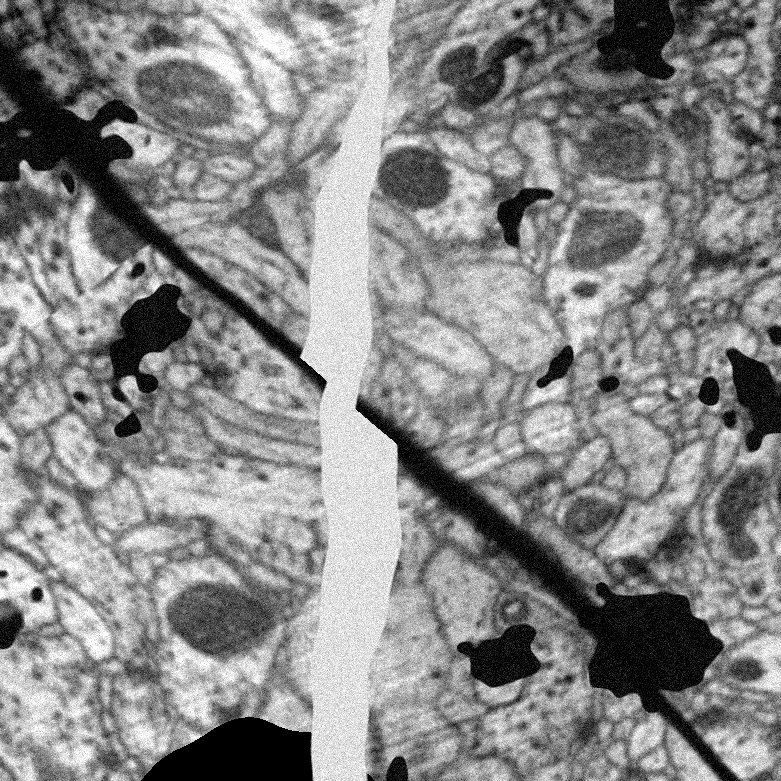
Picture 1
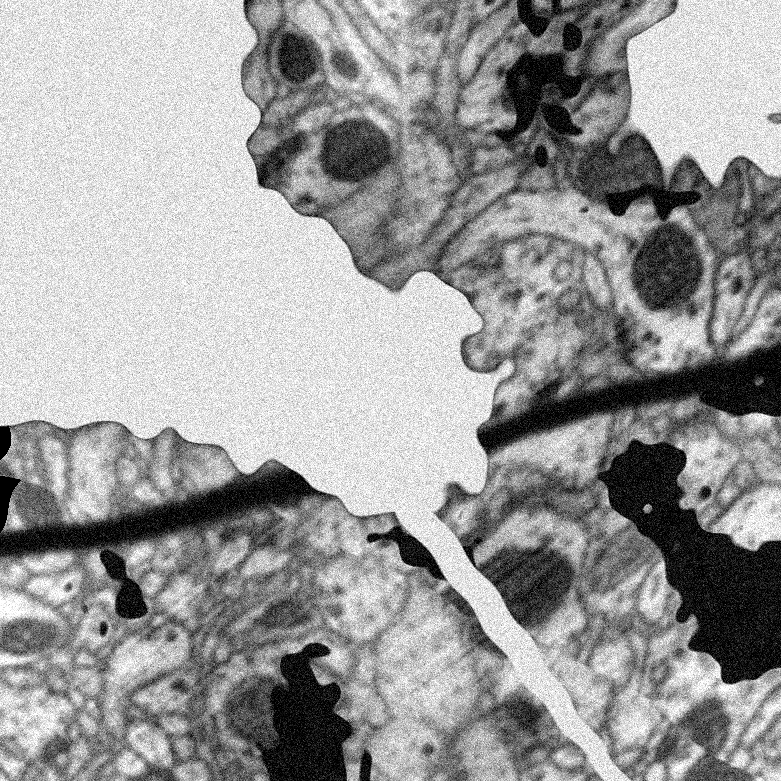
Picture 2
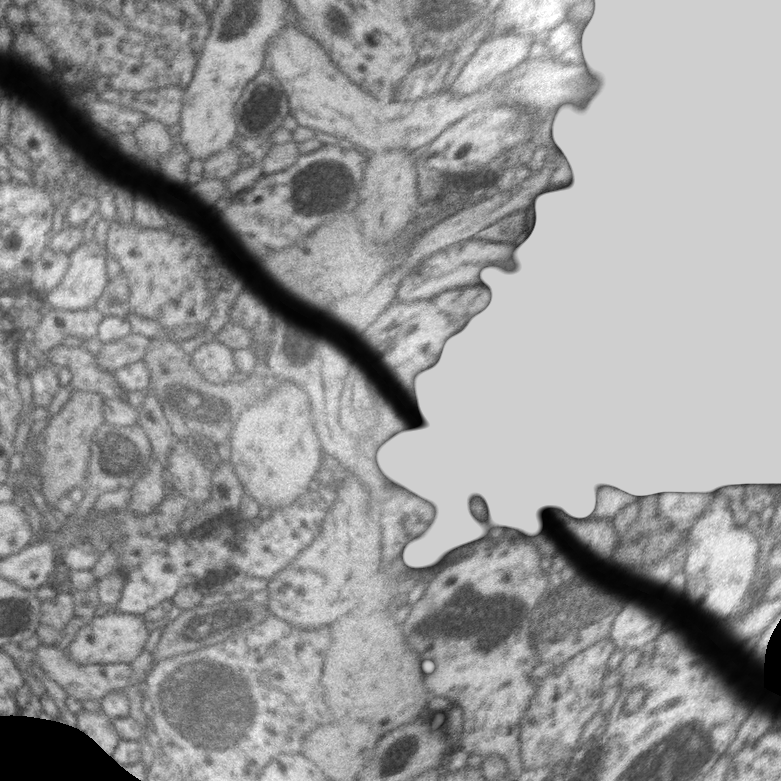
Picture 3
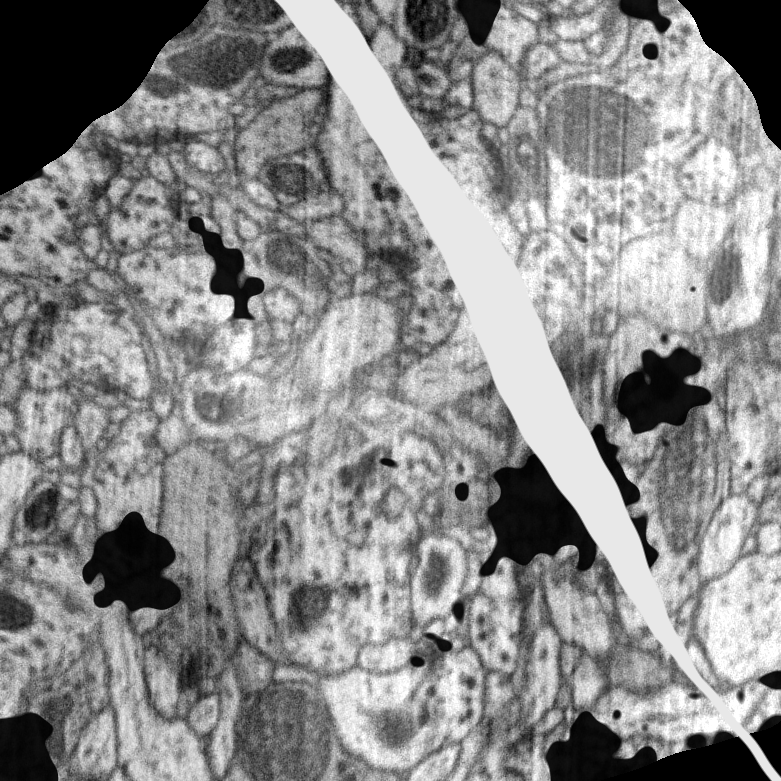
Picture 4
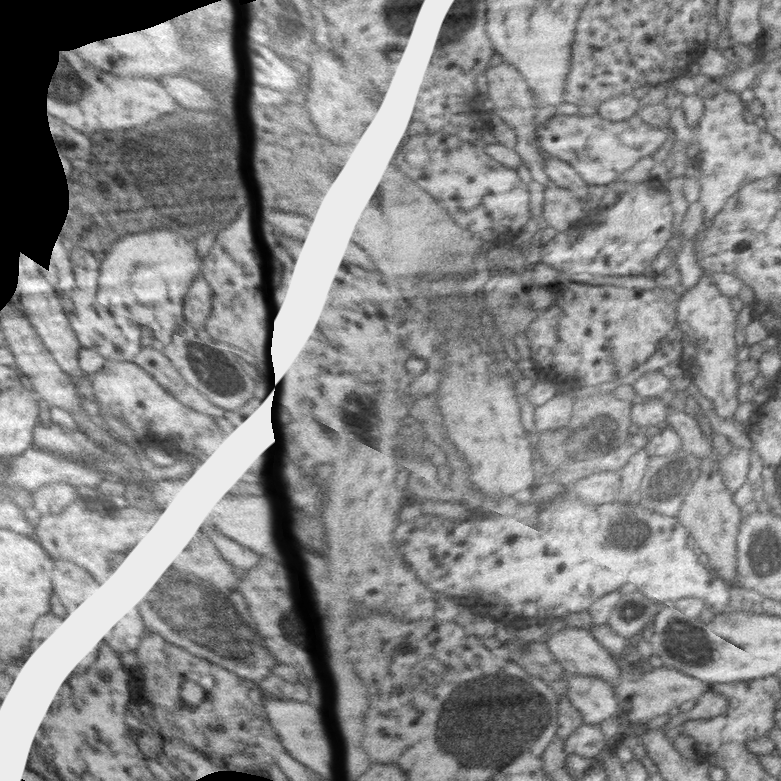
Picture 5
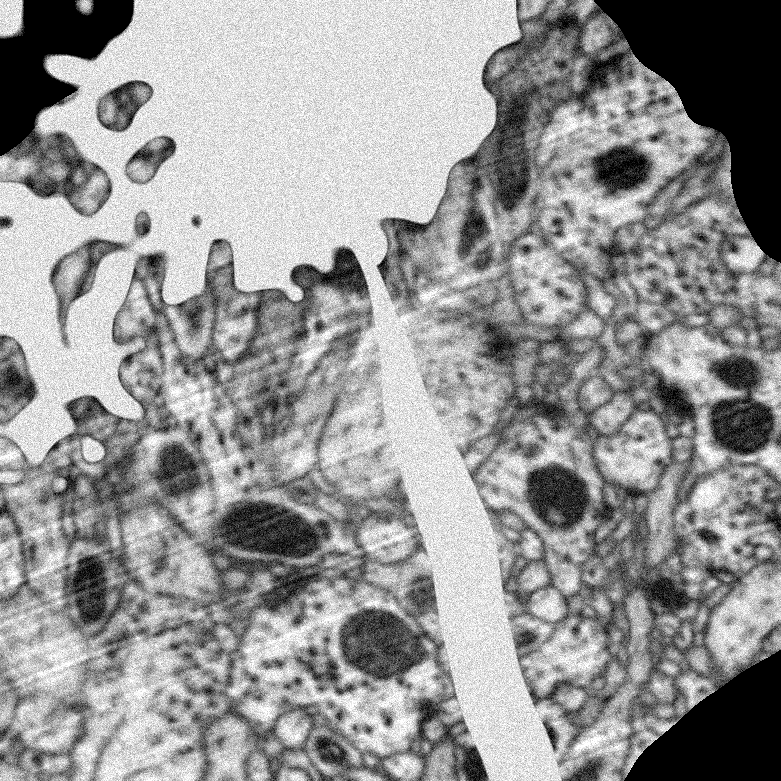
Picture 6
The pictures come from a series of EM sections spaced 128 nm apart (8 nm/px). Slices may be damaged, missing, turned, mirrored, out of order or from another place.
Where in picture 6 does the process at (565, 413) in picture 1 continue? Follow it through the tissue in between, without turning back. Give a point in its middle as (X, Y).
(383, 537)

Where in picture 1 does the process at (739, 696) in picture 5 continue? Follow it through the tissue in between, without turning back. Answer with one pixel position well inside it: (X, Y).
(730, 750)

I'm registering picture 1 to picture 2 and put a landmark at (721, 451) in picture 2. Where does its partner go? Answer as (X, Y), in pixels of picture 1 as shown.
(25, 509)

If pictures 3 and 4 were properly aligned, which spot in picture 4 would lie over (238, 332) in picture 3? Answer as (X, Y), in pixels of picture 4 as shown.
(261, 327)

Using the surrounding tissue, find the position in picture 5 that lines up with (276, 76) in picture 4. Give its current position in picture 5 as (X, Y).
(756, 538)

